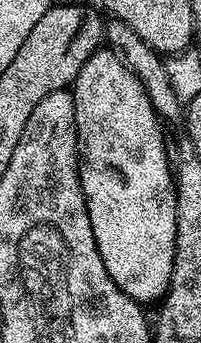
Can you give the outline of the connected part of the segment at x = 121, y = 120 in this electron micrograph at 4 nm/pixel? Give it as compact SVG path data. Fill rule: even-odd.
M99 48L89 59L82 64L81 71L78 72L76 81L71 87L72 99L74 100L74 116L76 117L76 140L78 143L78 153L80 156L80 183L84 198L88 202L88 215L90 224L94 228L94 240L98 252L102 256L102 264L106 264L106 272L110 272L110 278L126 292L136 302L141 304L155 303L163 299L168 292L168 285L171 280L171 269L174 268L175 256L175 210L176 210L176 188L173 182L173 167L168 166L168 150L164 147L164 134L160 131L161 119L148 99L147 92L144 91L138 76L118 60L118 56L109 48Z

